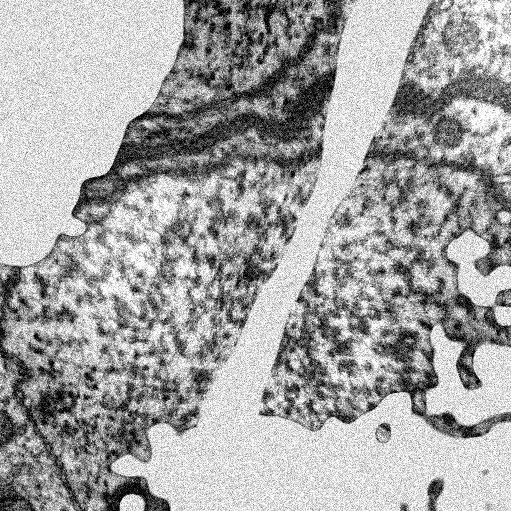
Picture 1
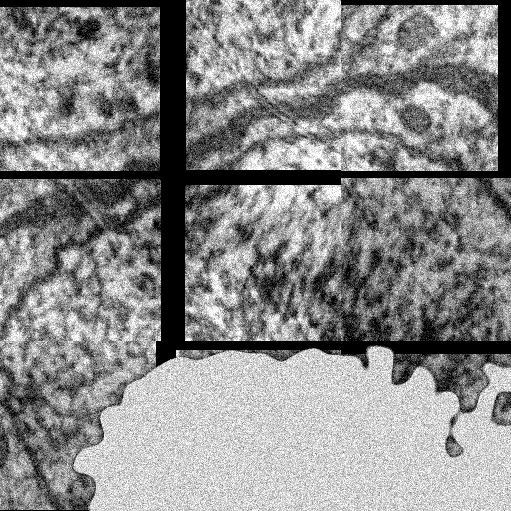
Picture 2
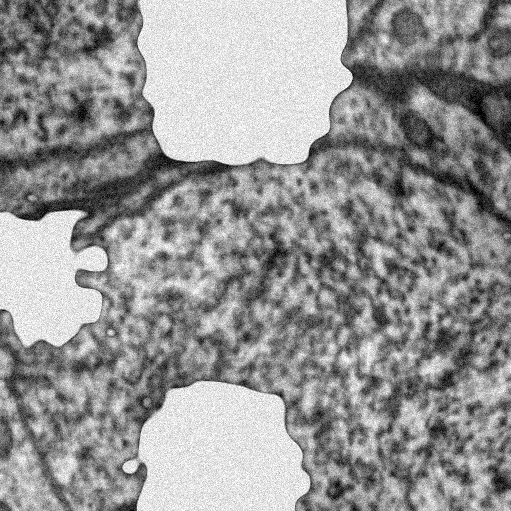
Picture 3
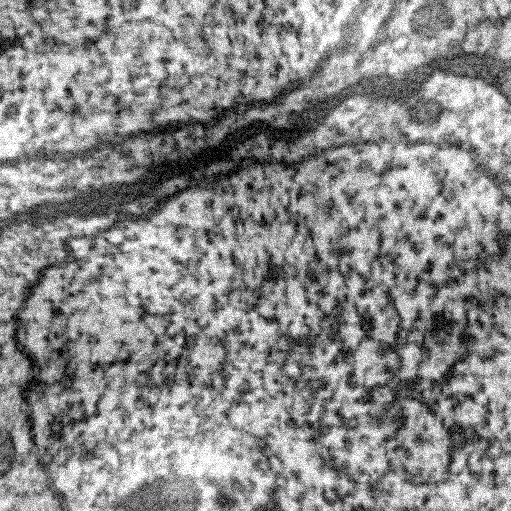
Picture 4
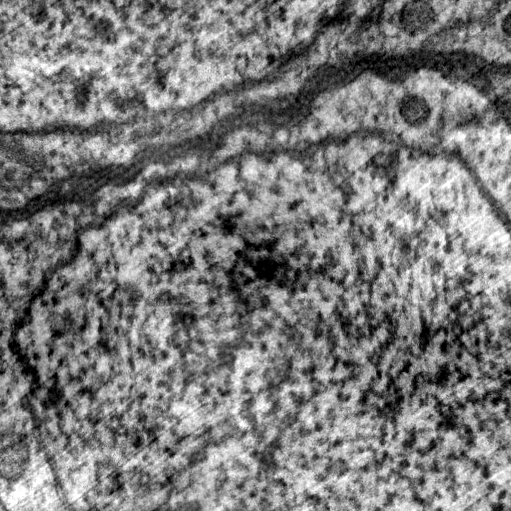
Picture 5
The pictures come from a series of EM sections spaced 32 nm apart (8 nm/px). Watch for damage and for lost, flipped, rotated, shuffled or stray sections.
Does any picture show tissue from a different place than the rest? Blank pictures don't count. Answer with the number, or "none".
none

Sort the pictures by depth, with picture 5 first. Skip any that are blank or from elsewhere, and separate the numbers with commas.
5, 2, 3, 4, 1

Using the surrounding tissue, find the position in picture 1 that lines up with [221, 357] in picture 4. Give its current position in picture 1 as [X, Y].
[196, 372]

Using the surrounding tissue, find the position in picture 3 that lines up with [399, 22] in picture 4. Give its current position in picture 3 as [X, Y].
[383, 20]

